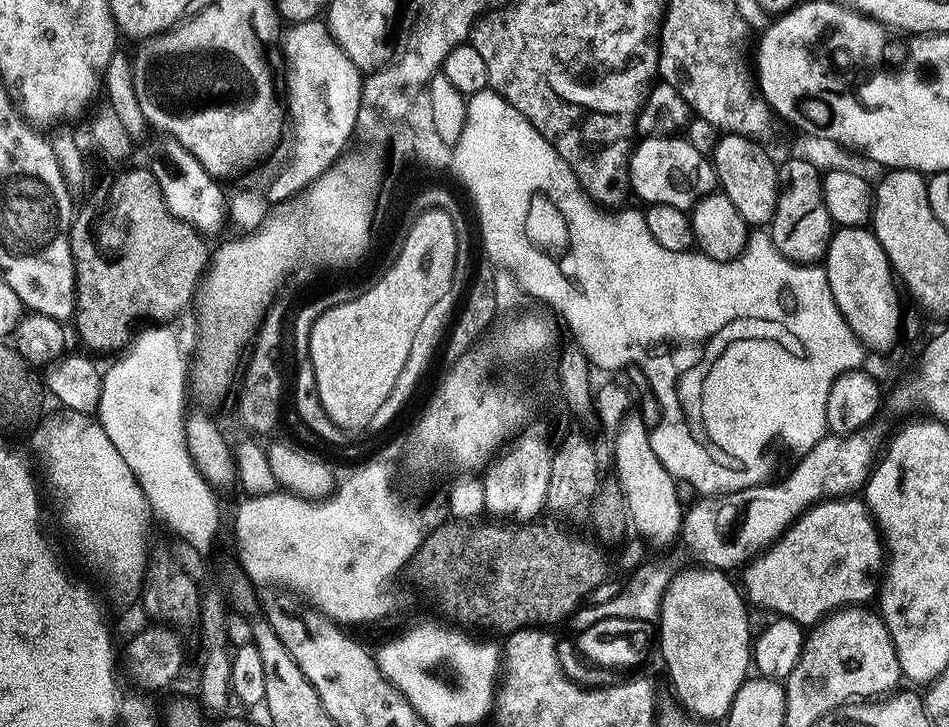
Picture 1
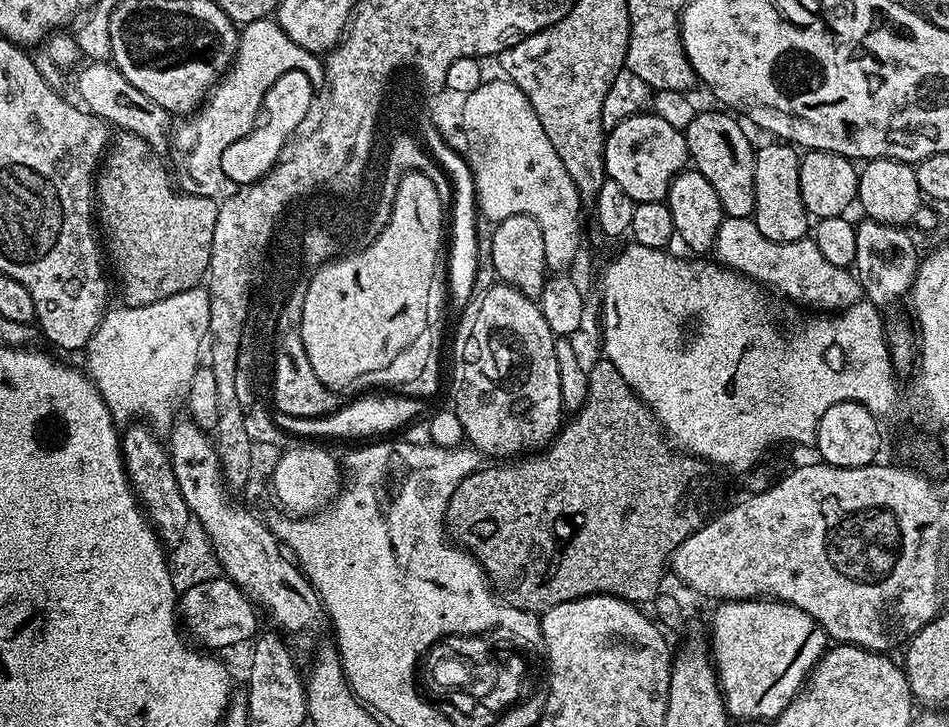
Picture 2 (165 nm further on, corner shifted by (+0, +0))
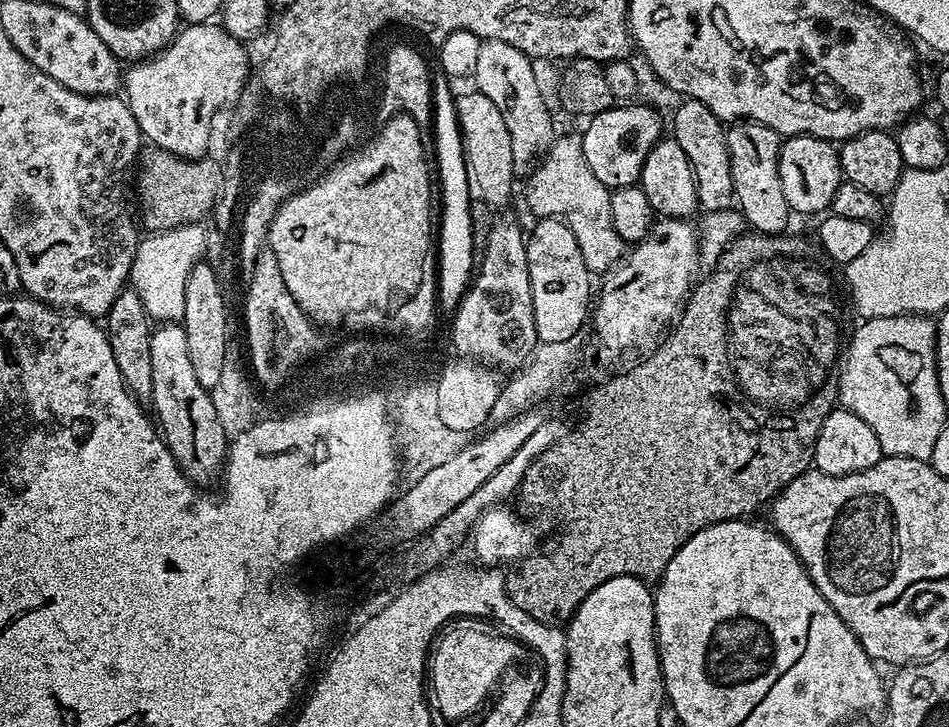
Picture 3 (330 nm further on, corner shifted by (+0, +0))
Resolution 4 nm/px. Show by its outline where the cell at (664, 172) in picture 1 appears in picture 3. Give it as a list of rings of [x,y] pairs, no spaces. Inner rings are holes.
[[[624,102],[591,117],[587,121],[588,129],[582,132],[582,148],[590,170],[611,190],[633,187],[640,179],[650,150],[662,139],[659,114],[644,104],[636,103]]]

